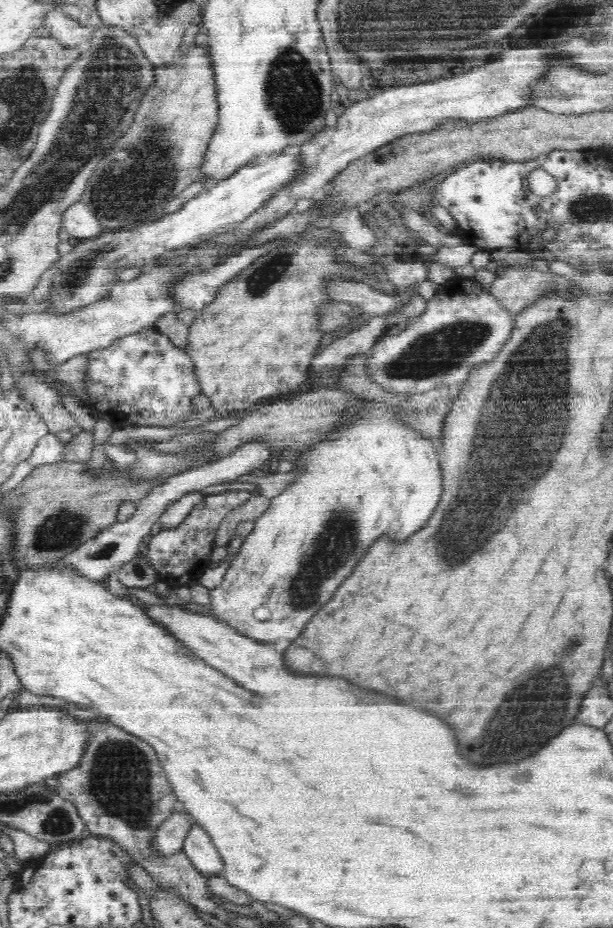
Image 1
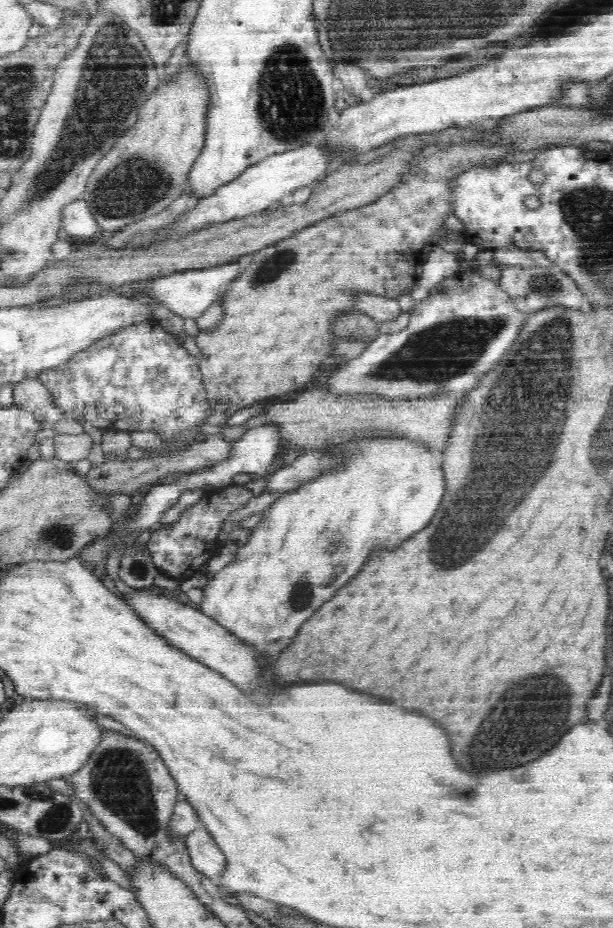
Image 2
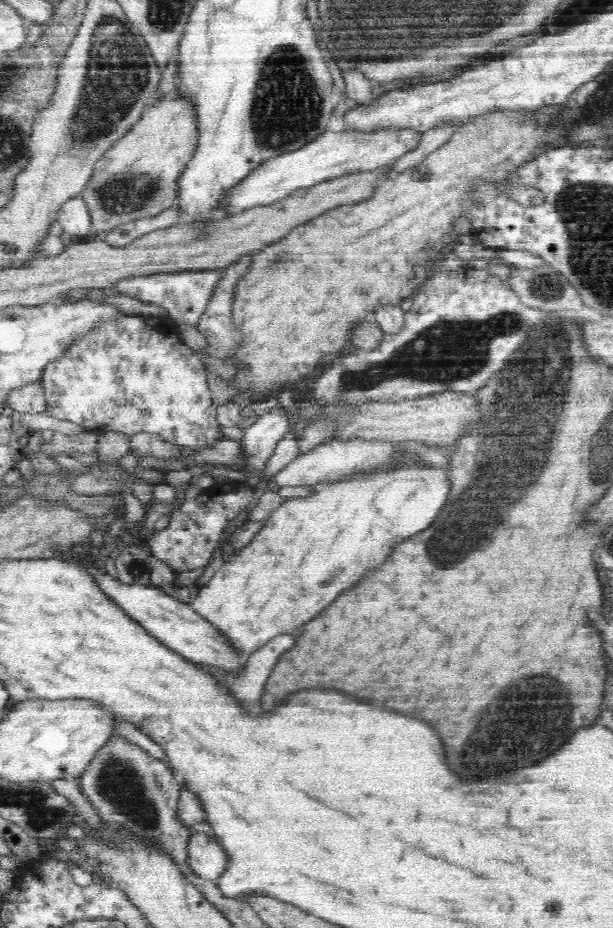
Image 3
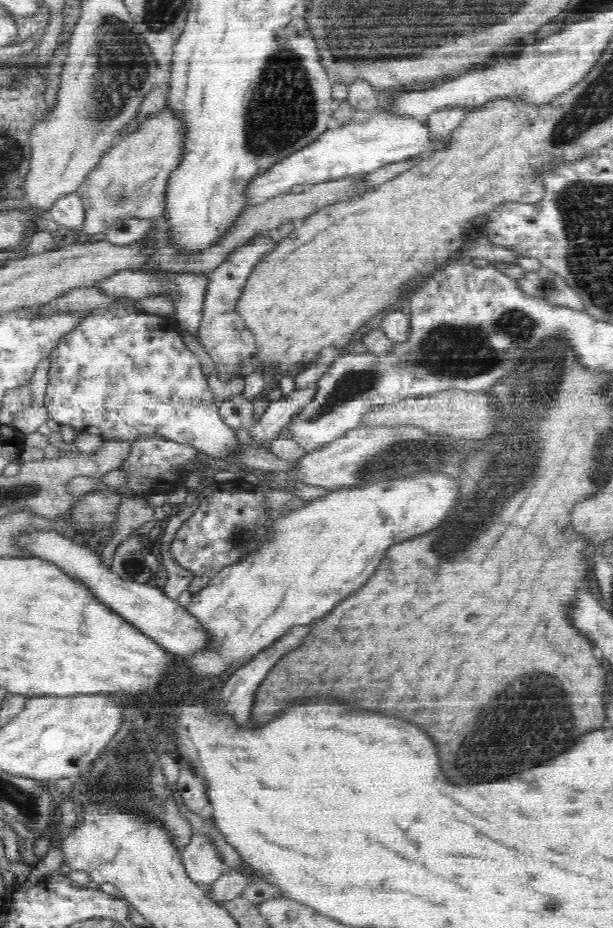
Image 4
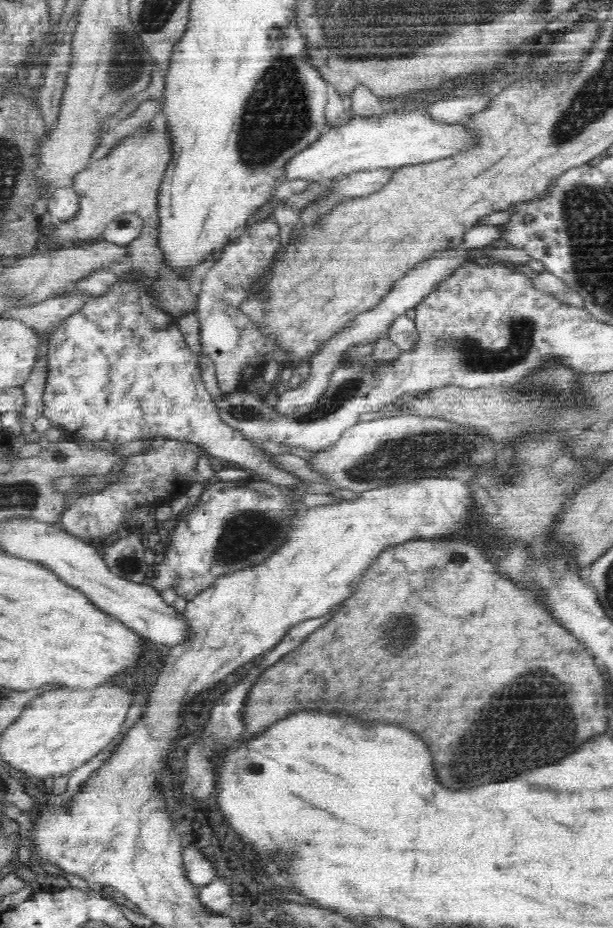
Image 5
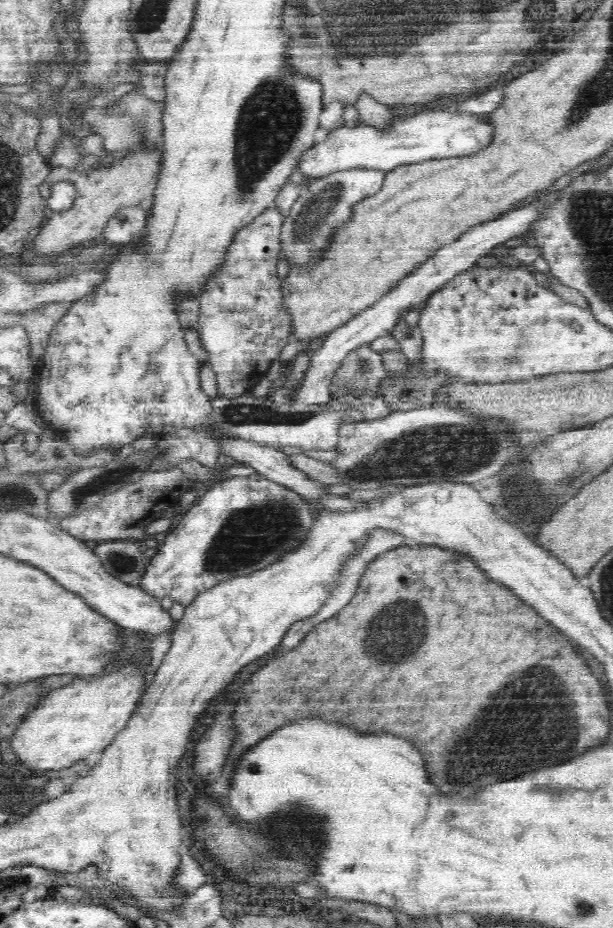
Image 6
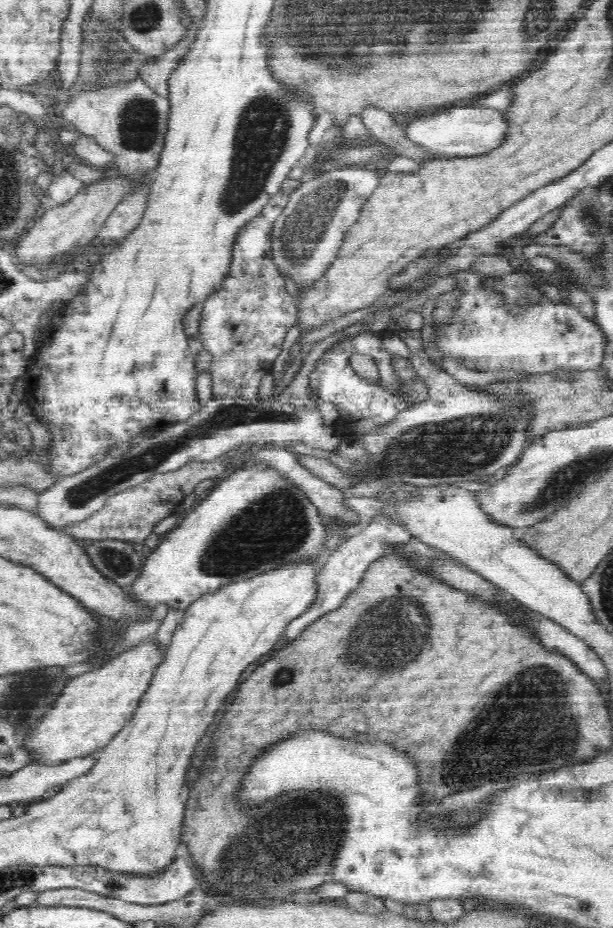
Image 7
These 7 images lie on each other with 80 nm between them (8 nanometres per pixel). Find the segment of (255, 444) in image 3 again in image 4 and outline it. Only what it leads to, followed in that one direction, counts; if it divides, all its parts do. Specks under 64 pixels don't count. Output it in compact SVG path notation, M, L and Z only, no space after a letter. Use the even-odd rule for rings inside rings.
M320 374L308 386L295 388L290 394L282 396L278 402L270 403L261 416L260 422L254 427L254 430L251 430L251 436L262 443L270 443L276 439L280 426L284 426L294 414L300 413L304 406L314 402L314 396L318 392L322 377L323 374Z

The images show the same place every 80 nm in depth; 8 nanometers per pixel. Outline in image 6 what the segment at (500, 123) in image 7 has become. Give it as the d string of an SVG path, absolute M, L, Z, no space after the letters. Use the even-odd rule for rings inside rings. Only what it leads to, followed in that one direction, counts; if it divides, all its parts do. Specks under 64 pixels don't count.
M440 109L400 116L393 122L393 131L382 133L359 122L351 129L342 127L327 139L307 150L299 162L299 172L306 178L321 177L328 172L350 167L366 167L389 171L400 164L419 163L428 159L467 157L487 149L498 137L492 115L474 114L470 110Z

